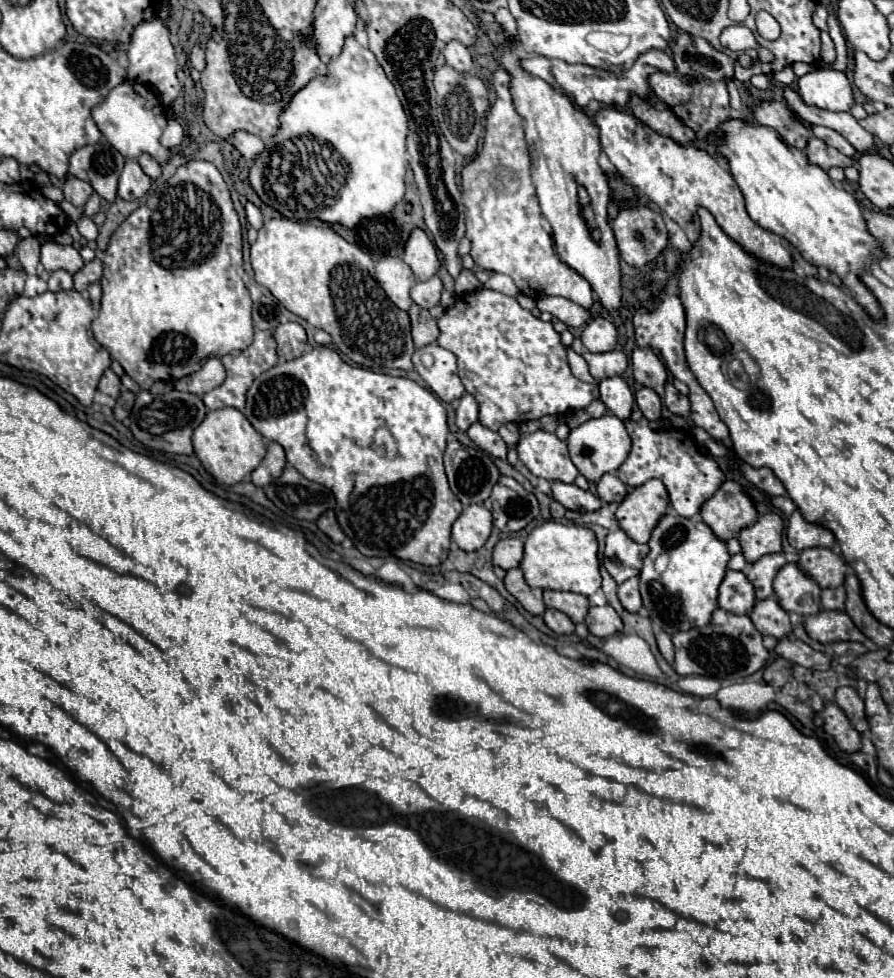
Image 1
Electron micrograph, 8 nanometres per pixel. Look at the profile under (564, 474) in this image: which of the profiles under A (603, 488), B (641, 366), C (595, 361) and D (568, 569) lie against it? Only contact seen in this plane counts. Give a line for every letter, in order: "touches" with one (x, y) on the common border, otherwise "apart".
A: apart
B: apart
C: apart
D: apart

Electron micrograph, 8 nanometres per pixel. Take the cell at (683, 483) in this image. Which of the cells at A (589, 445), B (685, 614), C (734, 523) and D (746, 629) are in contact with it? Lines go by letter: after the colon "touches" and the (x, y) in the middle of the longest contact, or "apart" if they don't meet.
A: touches (630, 447)
B: touches (683, 516)
C: touches (710, 497)
D: apart

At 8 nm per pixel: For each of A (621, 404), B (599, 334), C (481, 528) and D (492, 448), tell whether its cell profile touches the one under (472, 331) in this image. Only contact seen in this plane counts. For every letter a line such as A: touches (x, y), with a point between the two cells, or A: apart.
A: touches (598, 390)
B: apart
C: apart
D: touches (486, 427)

